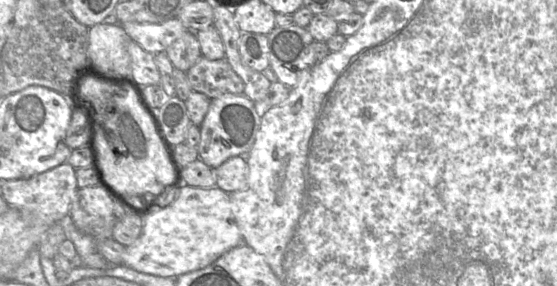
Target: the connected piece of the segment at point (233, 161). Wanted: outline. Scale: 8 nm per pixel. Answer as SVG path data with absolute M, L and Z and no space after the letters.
M234 156L214 169L216 186L227 193L246 188L249 166L246 156Z

